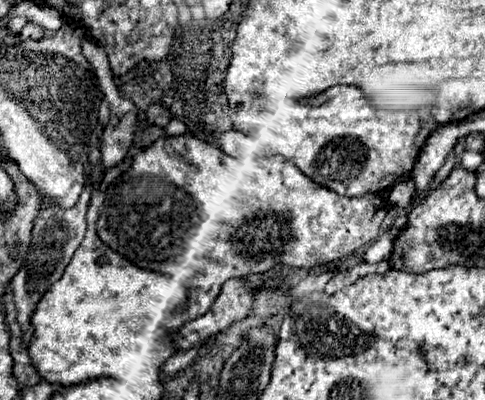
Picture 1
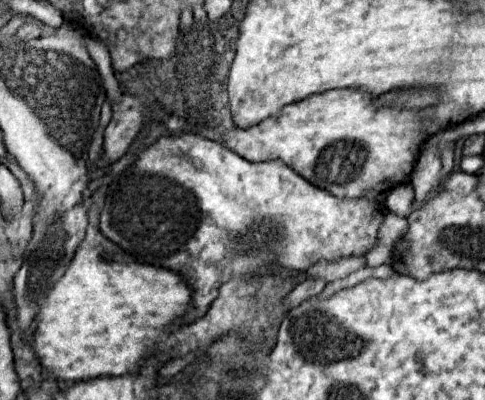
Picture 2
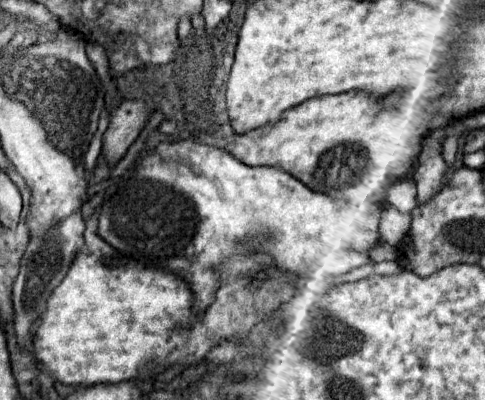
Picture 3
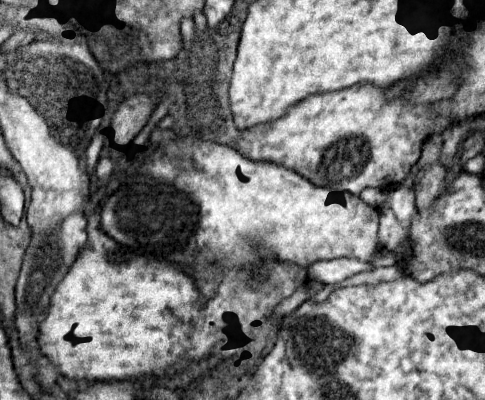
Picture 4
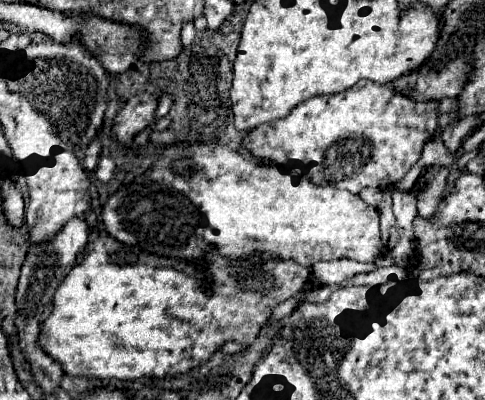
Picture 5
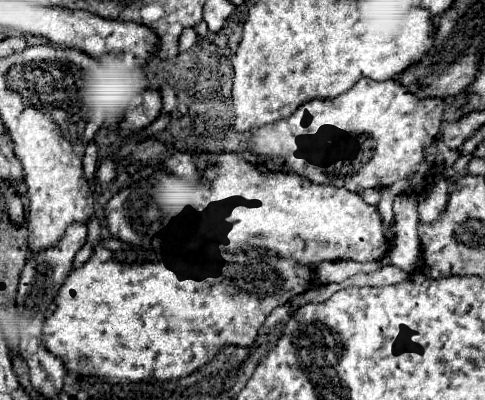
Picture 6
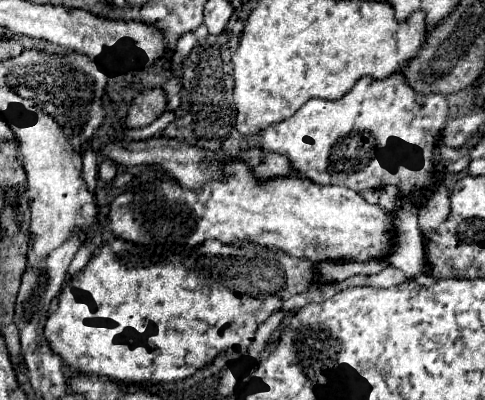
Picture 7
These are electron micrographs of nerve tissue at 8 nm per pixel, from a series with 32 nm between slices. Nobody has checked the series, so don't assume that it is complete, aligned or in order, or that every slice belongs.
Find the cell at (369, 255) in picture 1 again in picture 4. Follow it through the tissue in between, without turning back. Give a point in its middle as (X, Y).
(384, 259)

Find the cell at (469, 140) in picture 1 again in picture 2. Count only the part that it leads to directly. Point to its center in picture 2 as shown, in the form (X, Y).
(476, 144)

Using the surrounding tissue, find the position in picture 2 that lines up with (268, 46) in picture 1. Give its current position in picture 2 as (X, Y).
(270, 42)

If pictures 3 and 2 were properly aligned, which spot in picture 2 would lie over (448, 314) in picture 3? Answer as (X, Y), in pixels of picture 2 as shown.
(446, 319)

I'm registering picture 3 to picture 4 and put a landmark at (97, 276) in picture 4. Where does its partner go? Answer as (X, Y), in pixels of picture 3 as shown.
(95, 281)

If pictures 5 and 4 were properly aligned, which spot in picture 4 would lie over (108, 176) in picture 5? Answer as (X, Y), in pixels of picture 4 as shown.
(108, 176)

